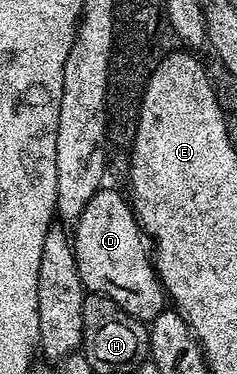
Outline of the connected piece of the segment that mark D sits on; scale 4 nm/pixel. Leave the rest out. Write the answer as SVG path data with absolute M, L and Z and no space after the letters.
M108 188L97 190L95 196L87 200L87 208L83 208L79 220L72 227L71 241L86 291L115 300L123 312L148 324L166 309L167 295L157 277L154 259L150 251L149 254L145 251L147 242L141 223L137 221L126 195L122 194Z

